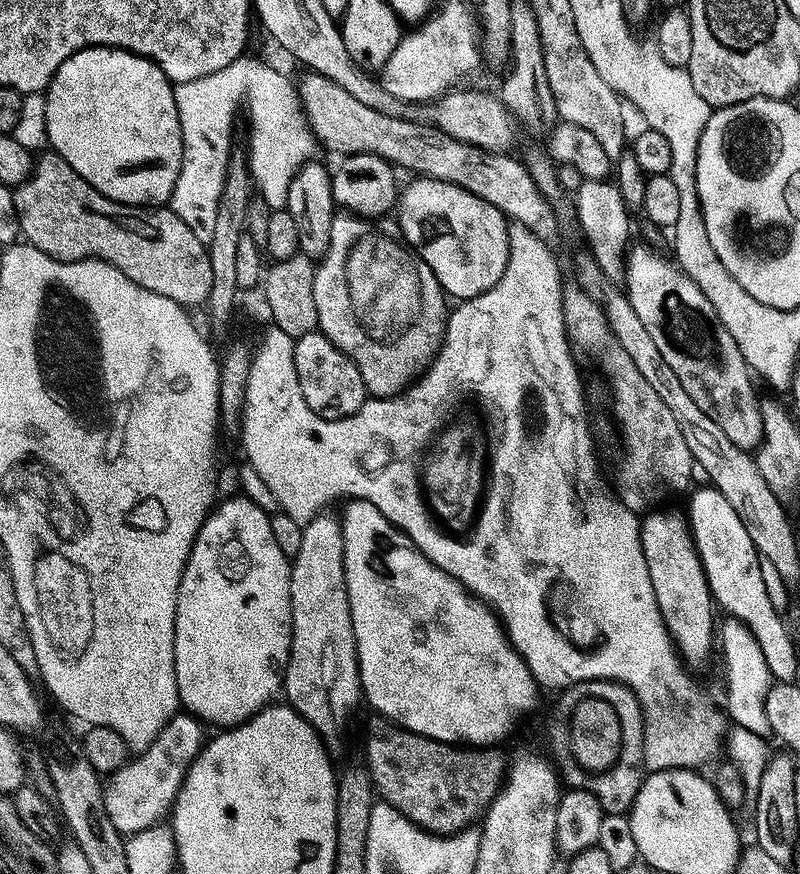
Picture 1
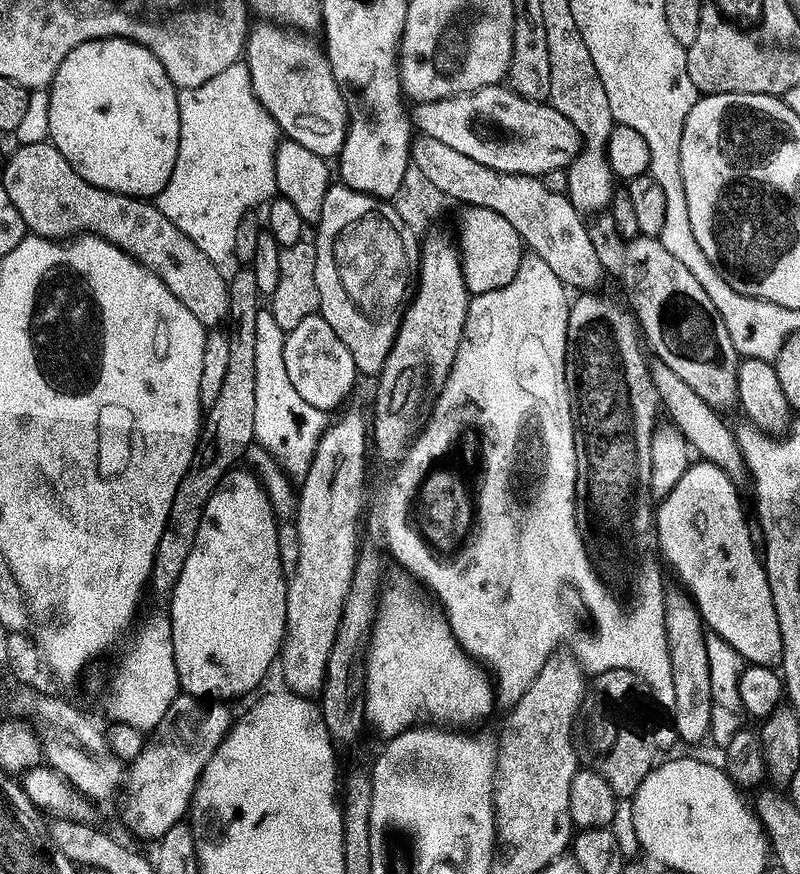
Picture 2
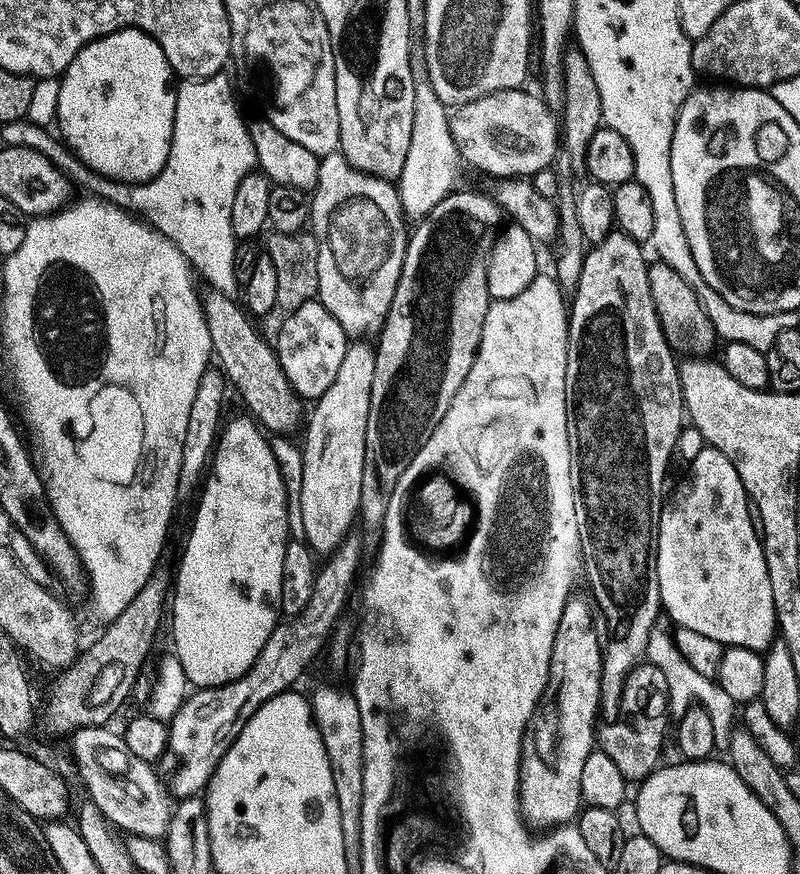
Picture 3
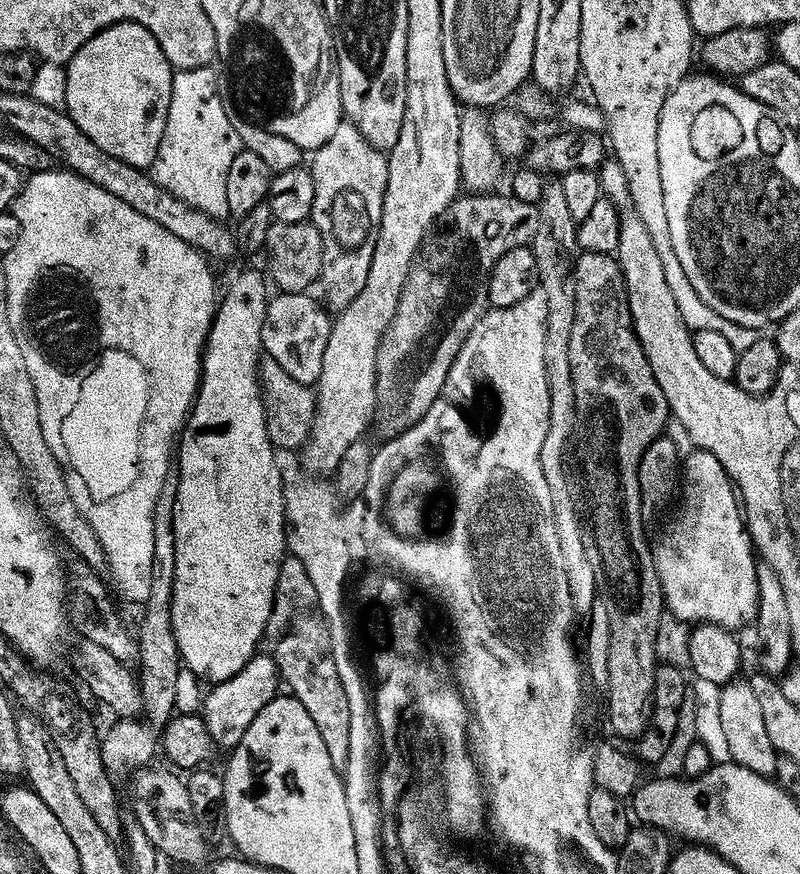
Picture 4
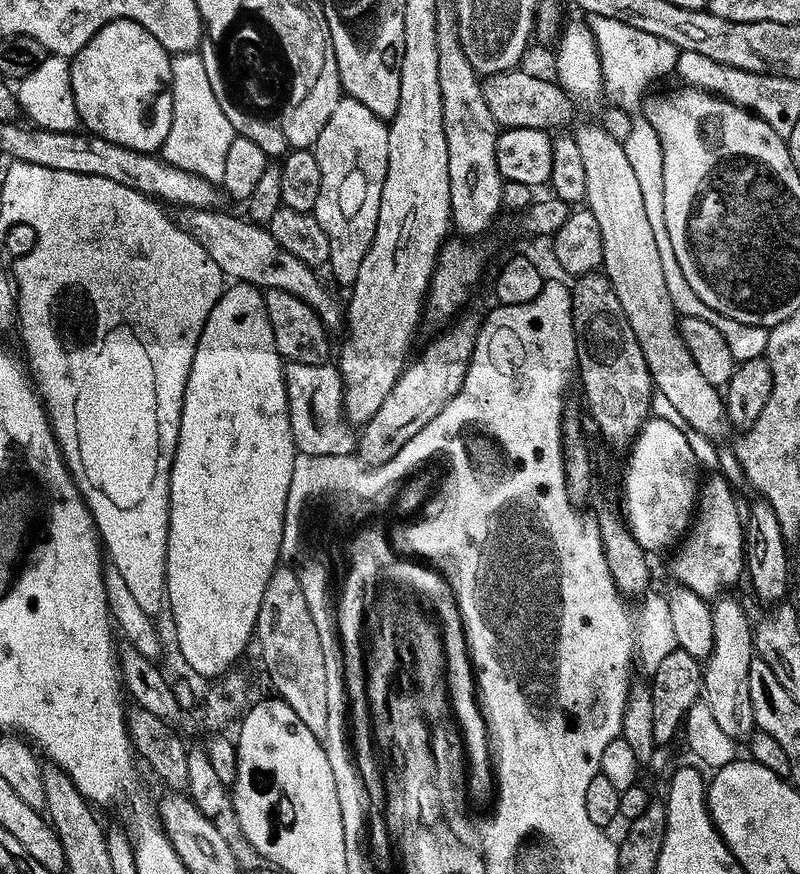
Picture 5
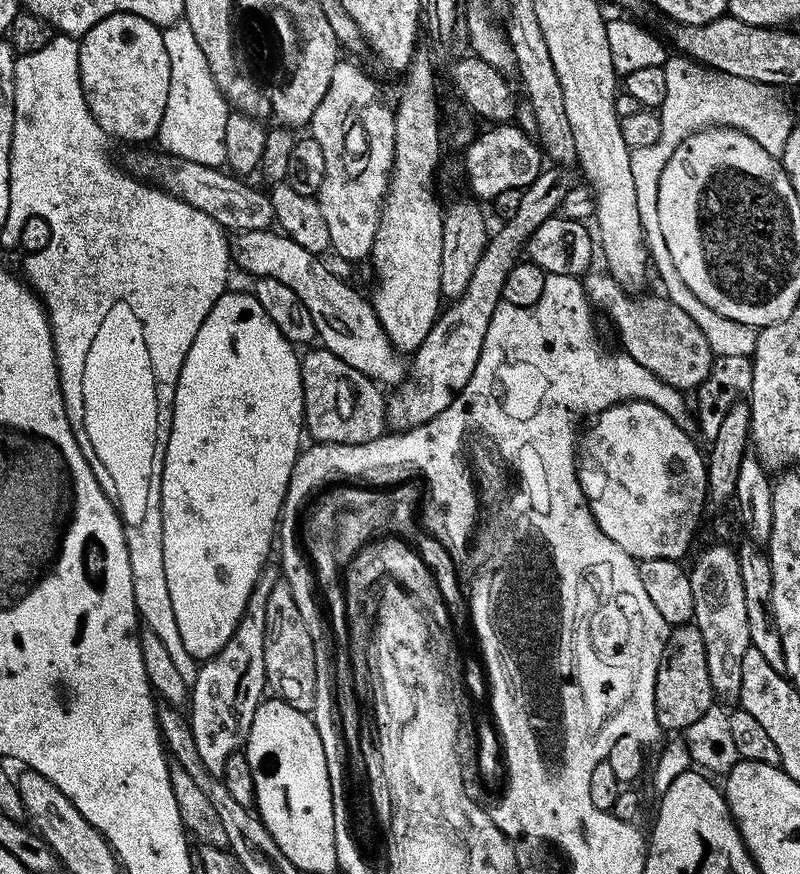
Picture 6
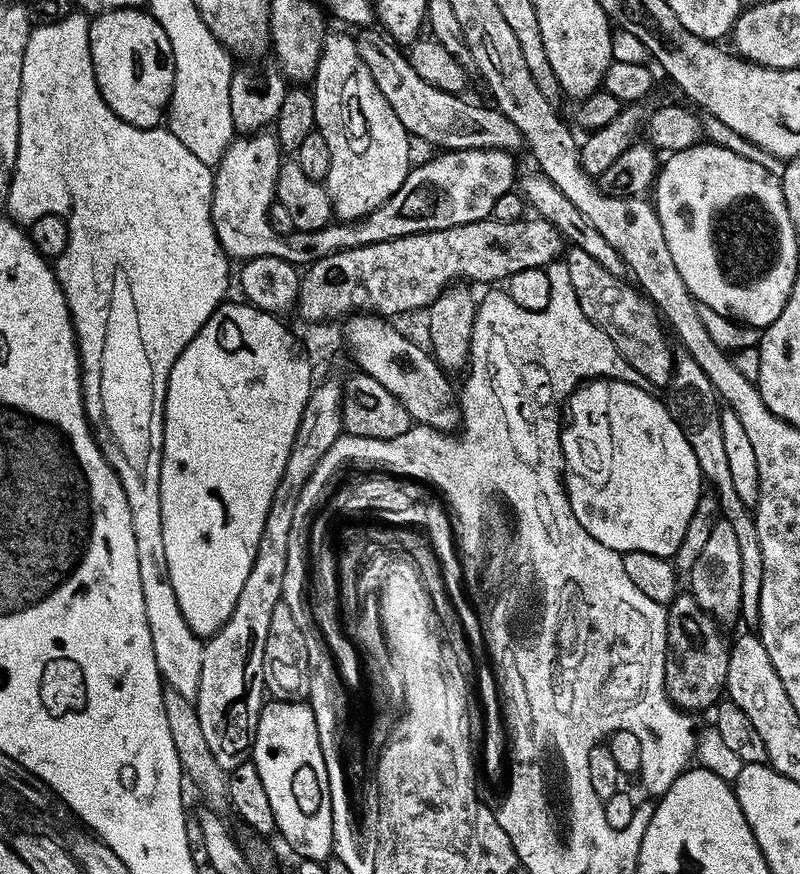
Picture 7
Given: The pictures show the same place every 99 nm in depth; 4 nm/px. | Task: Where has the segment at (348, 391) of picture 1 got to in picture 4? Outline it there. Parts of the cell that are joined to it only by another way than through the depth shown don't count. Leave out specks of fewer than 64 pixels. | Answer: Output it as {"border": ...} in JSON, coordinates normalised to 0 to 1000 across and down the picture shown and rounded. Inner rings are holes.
{"border":[[[350,334],[335,346],[335,364],[330,368],[328,398],[358,428],[373,437],[390,442],[399,436],[415,386],[416,363],[405,358],[406,349],[389,343],[378,334]]]}

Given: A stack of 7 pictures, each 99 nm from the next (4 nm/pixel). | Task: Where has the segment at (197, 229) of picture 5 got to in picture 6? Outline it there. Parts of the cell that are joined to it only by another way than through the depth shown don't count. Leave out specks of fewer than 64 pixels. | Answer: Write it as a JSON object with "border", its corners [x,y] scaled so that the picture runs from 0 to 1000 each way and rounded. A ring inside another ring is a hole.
{"border":[[[345,263],[333,265],[303,265],[294,271],[293,278],[288,284],[288,293],[305,311],[311,311],[315,318],[343,318],[353,323],[353,327],[363,327],[368,336],[373,336],[373,346],[388,355],[388,364],[393,364],[395,383],[399,392],[409,398],[413,405],[428,410],[433,419],[448,423],[461,435],[470,436],[476,442],[495,442],[506,434],[508,412],[501,404],[490,397],[488,387],[478,378],[475,365],[470,363],[470,356],[465,352],[465,344],[459,338],[444,334],[430,320],[424,320],[408,303],[404,302],[401,294],[388,286],[378,286],[373,277],[368,277],[361,270],[351,268]]]}

